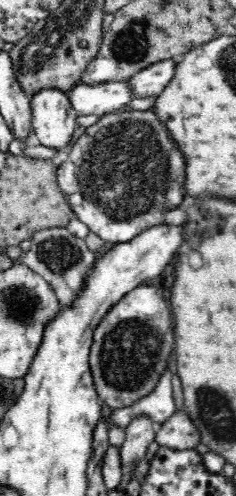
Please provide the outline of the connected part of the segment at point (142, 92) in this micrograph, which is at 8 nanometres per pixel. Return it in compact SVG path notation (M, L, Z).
M174 58L166 59L129 77L125 82L132 99L148 99L157 96L173 76L175 63Z

